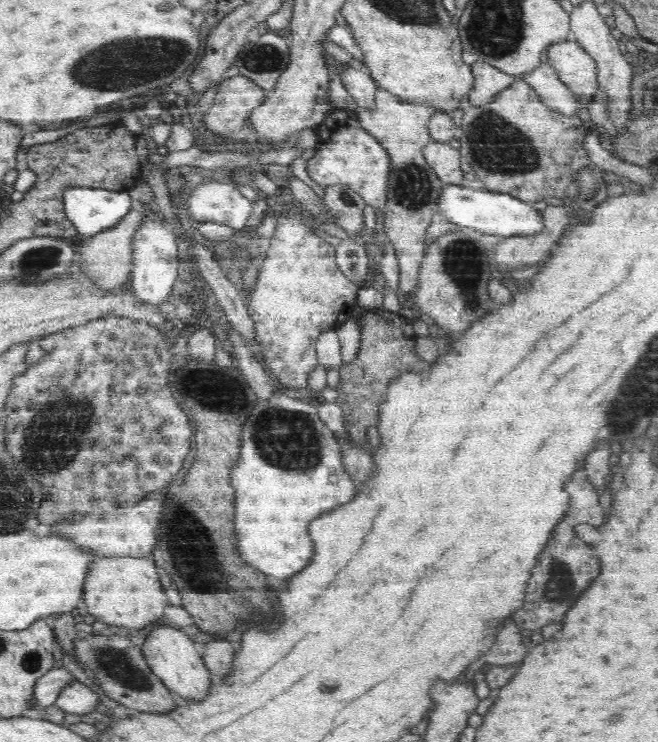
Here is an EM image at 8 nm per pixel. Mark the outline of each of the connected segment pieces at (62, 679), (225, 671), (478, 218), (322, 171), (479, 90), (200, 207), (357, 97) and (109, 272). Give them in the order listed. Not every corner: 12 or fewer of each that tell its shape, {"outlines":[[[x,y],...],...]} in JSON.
{"outlines":[[[63,666],[41,676],[34,688],[42,710],[55,704],[75,680]],[[238,642],[204,644],[206,668],[224,678],[232,672]],[[445,185],[437,210],[464,230],[543,232],[543,214],[510,194]],[[330,108],[307,161],[319,191],[340,183],[376,216],[390,157],[352,109]],[[484,61],[470,70],[467,104],[482,106],[514,84],[515,75]],[[202,180],[186,208],[198,223],[243,229],[252,202],[232,184]],[[343,66],[344,88],[358,107],[374,108],[380,88],[365,68]],[[154,200],[76,244],[78,264],[101,291],[131,282],[132,238]]]}

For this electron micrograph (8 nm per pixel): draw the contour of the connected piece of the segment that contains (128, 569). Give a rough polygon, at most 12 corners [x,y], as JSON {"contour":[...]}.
{"contour":[[102,557],[84,602],[95,620],[140,630],[164,616],[154,560]]}

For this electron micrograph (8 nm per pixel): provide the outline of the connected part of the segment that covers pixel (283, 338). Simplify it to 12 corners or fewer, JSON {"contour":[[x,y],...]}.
{"contour":[[301,208],[277,218],[246,298],[261,360],[308,387],[318,336],[359,291]]}

